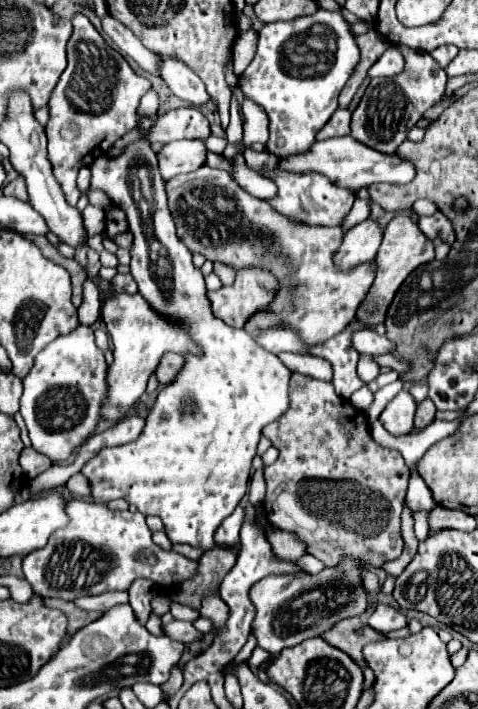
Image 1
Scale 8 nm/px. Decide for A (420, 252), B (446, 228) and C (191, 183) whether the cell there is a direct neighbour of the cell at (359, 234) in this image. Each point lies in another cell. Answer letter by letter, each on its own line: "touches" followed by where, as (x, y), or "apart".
A: touches (380, 244)
B: apart
C: touches (353, 265)

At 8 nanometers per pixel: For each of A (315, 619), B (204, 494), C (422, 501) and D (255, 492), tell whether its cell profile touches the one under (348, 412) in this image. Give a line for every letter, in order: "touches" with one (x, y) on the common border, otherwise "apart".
A: touches (348, 555)
B: touches (286, 410)
C: touches (407, 487)
D: touches (265, 488)

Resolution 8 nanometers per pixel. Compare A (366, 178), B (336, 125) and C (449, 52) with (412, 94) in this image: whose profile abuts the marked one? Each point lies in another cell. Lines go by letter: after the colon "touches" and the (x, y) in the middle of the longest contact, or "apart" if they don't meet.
A: touches (370, 147)
B: touches (349, 123)
C: touches (436, 61)

